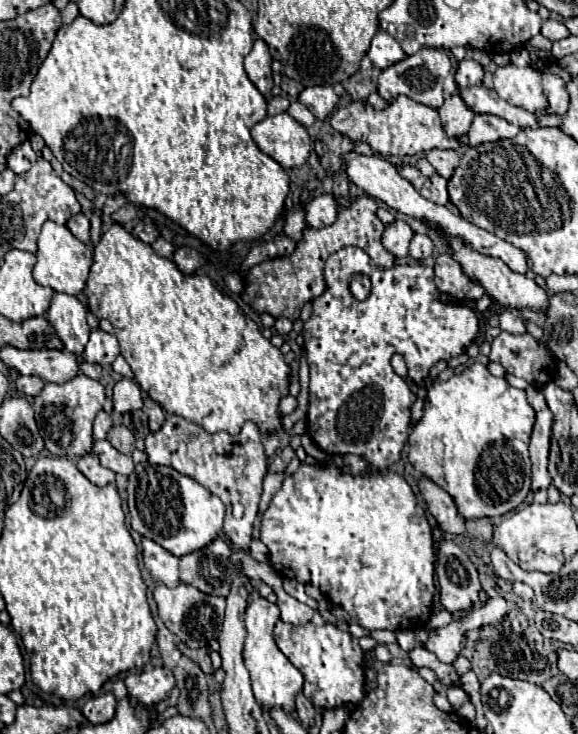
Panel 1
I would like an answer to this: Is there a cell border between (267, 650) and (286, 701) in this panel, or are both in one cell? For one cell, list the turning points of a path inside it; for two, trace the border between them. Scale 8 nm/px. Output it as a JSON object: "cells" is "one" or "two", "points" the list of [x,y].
{"cells":"one","points":[[278,678]]}

